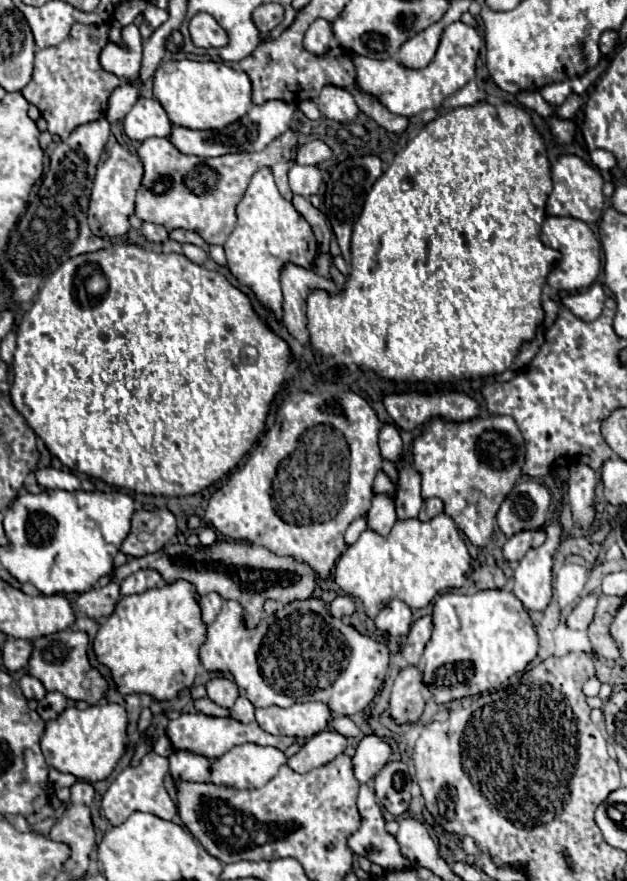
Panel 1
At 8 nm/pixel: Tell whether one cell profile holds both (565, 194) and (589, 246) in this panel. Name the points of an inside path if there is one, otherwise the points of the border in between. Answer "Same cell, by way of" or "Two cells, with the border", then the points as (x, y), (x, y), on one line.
Two cells, with the border (546, 215), (562, 217), (570, 216), (571, 218), (578, 218), (579, 220), (583, 220), (583, 222), (586, 222), (588, 225), (593, 227)

